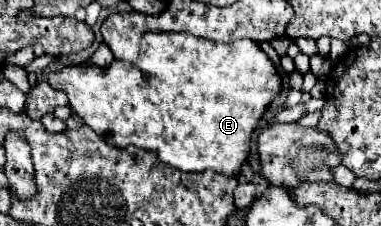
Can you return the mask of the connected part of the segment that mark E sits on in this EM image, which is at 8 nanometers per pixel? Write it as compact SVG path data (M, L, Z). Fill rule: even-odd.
M145 33L141 39L141 53L139 59L135 63L127 63L127 61L113 61L109 67L63 67L61 71L49 73L49 85L55 89L63 89L69 95L69 107L99 135L105 137L107 143L123 149L127 145L135 145L139 149L145 151L155 151L159 155L159 161L181 169L181 171L207 171L213 169L221 175L227 177L237 177L241 173L241 167L247 163L249 155L251 155L251 135L255 131L255 127L259 125L261 117L265 115L269 103L279 97L283 81L281 75L277 71L277 67L273 65L273 61L259 49L259 45L251 39L239 39L233 43L217 43L211 39L203 39L203 37L195 37L191 33Z

